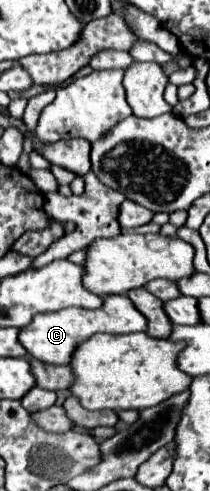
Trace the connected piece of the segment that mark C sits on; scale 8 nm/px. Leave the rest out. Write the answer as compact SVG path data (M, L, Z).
M126 294L120 296L104 296L104 306L100 310L86 310L86 308L64 308L52 314L38 314L28 326L20 330L20 342L28 350L28 354L44 364L64 364L68 366L76 346L98 332L108 334L132 334L144 332L148 326L146 316L136 310Z

